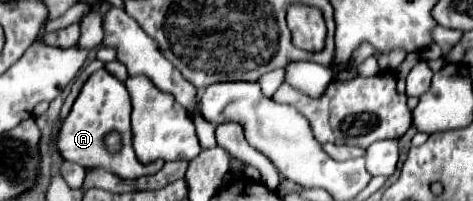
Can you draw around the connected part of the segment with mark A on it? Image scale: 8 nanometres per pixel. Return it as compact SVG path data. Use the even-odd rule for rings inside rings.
M105 68L93 72L89 76L89 80L85 82L85 86L81 88L69 116L65 118L65 122L59 130L57 148L59 148L61 156L67 162L79 164L87 170L89 168L105 168L105 170L113 172L115 176L121 176L121 178L139 178L139 176L159 172L165 164L163 160L155 160L149 164L141 164L137 160L133 146L131 146L129 114L131 114L131 100L129 100L129 94L125 90L125 84L121 80L117 80ZM111 132L121 134L121 148L119 150L109 150L105 146L105 136Z

